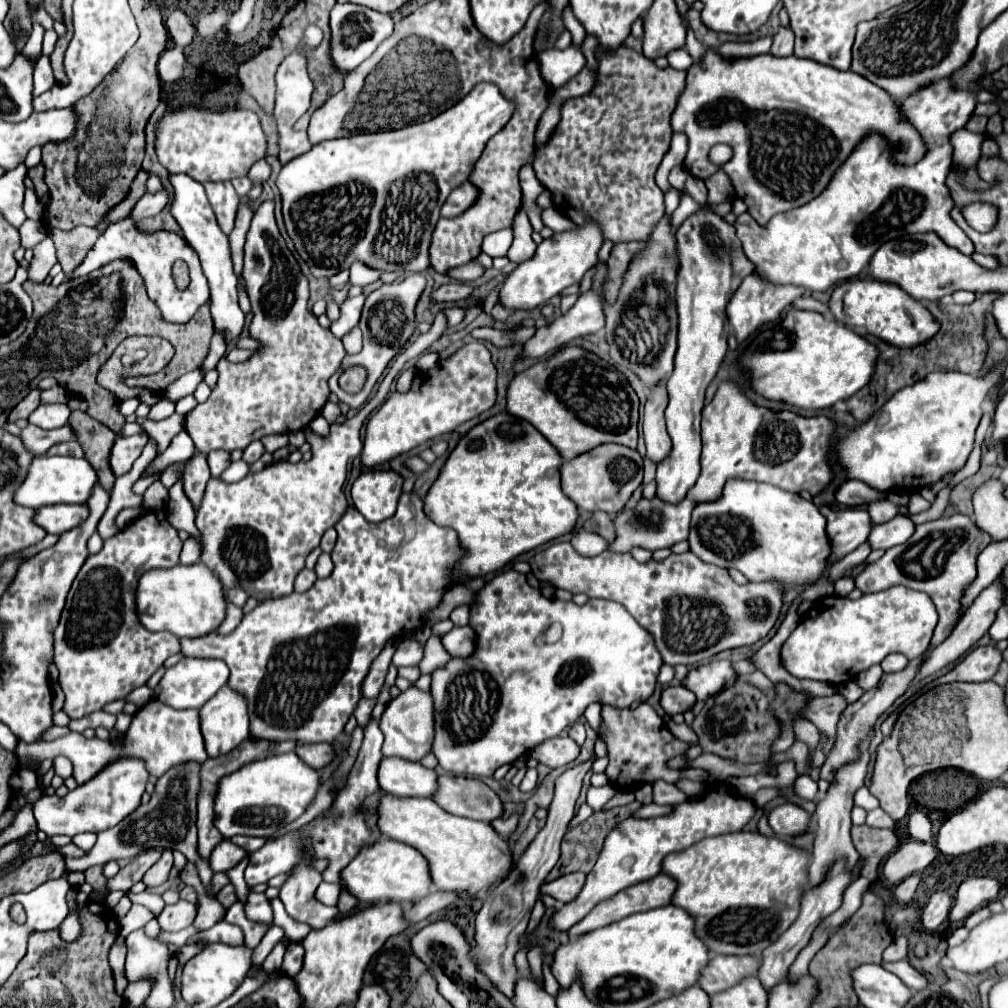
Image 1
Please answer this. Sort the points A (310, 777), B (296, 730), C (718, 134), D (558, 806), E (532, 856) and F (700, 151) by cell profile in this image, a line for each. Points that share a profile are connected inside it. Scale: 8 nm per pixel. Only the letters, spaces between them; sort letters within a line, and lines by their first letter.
A
B
C F
D E

